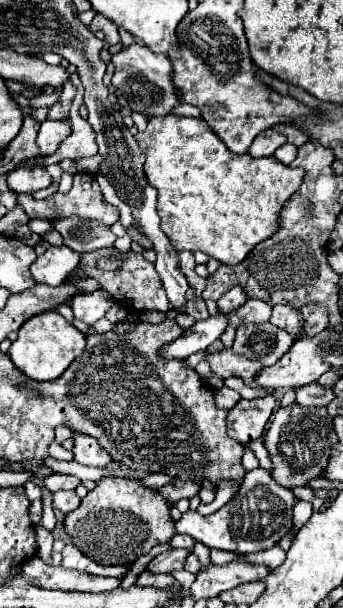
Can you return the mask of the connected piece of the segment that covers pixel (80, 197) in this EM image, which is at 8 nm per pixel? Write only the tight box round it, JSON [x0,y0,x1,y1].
[18,172,118,226]

